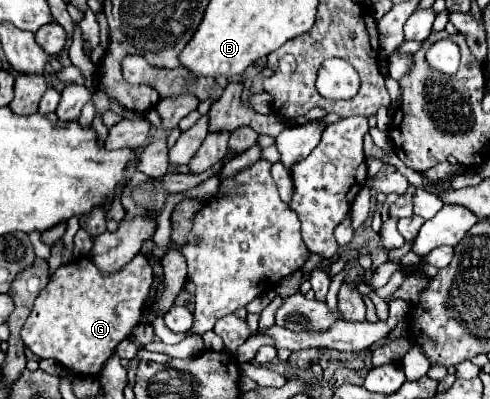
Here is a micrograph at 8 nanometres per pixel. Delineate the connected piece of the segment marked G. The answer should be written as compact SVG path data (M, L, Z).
M137 254L115 274L99 272L87 256L63 264L37 296L21 338L37 358L53 358L73 374L95 378L103 362L115 354L117 344L131 336L133 328L141 322L151 286L153 268L143 254Z

